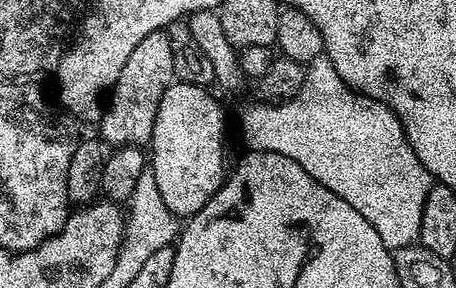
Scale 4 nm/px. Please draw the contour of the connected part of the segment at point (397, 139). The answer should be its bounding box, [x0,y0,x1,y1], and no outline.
[239,53,433,249]

